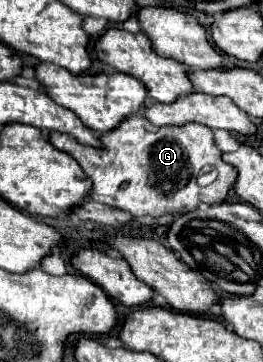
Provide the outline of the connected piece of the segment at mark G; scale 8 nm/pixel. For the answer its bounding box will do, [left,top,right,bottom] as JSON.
[49,114,237,216]

